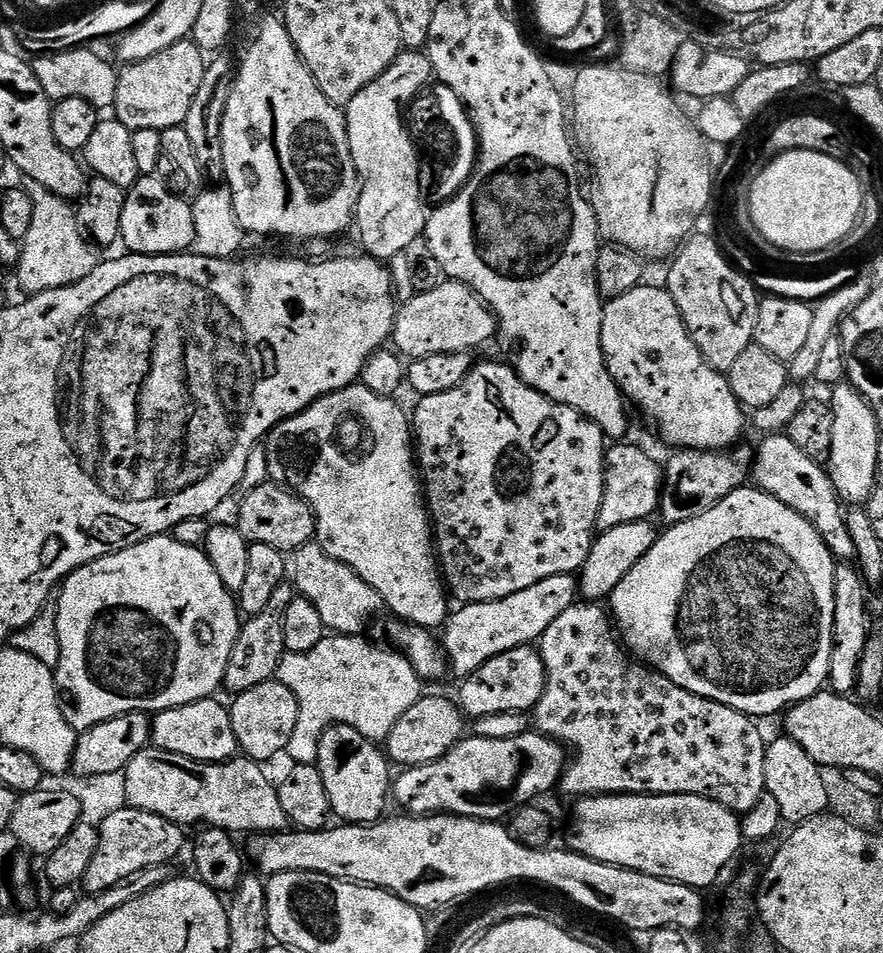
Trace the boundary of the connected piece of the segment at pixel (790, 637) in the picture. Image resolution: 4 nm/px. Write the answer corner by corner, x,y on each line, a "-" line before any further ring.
745,486
730,493
725,500
718,502
710,510
690,518
686,522
678,522
665,527
659,533
654,546
640,561
618,582
610,597
610,616
626,645
627,651
635,659
656,669
670,682
682,686
682,690
690,690
690,694
710,698
714,702
722,702
747,716
761,718
772,716
775,712
783,713
793,704
810,698
828,684
830,670
830,650
832,649
832,631
834,630
834,574
837,561
826,542
814,530
814,526
802,514
798,514
790,506
778,502
768,492
761,492
755,486

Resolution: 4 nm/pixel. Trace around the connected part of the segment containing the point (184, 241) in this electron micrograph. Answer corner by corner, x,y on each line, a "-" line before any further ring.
159,175
140,176
127,189
122,210
120,240
129,253
137,256
174,256
184,254
195,245
194,214
191,203
175,196
160,181

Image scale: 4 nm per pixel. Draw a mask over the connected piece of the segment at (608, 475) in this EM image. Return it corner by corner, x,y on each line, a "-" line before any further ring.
616,442
604,454
604,493
602,510
598,510
597,529
600,532
614,530
614,526
626,526
630,522
648,520
657,515
664,470
661,461
656,461
636,444

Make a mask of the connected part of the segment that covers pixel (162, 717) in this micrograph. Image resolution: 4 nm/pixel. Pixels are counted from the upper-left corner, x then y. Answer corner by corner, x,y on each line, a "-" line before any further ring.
209,698
155,713
151,717
151,743
170,754
182,754
182,758
207,764
220,764
224,760
233,759
238,749
234,738
232,713
218,701
219,699

